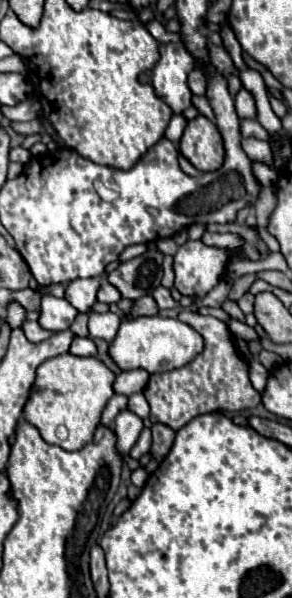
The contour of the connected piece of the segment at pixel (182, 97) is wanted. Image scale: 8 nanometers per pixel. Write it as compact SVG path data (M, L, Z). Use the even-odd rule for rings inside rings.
M165 43L159 47L159 53L161 59L153 69L153 87L175 113L181 113L191 101L187 75L199 65L181 43Z

